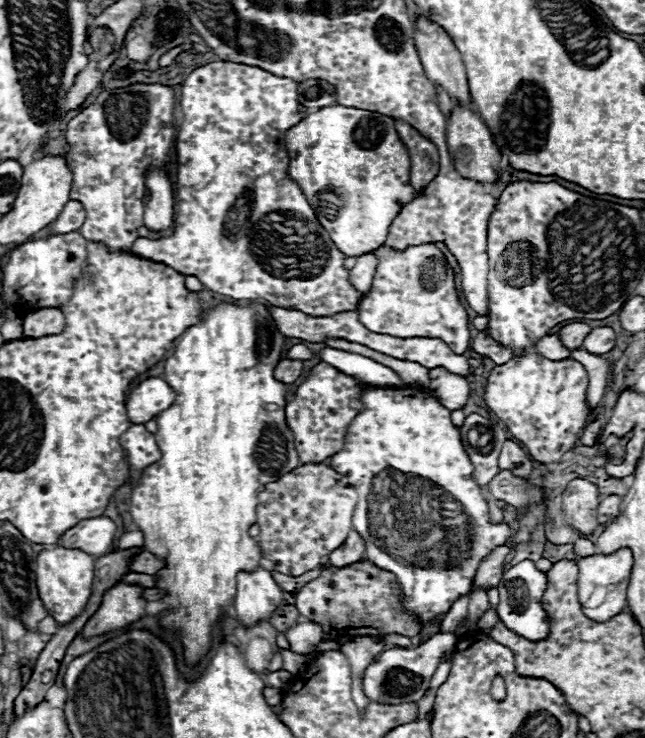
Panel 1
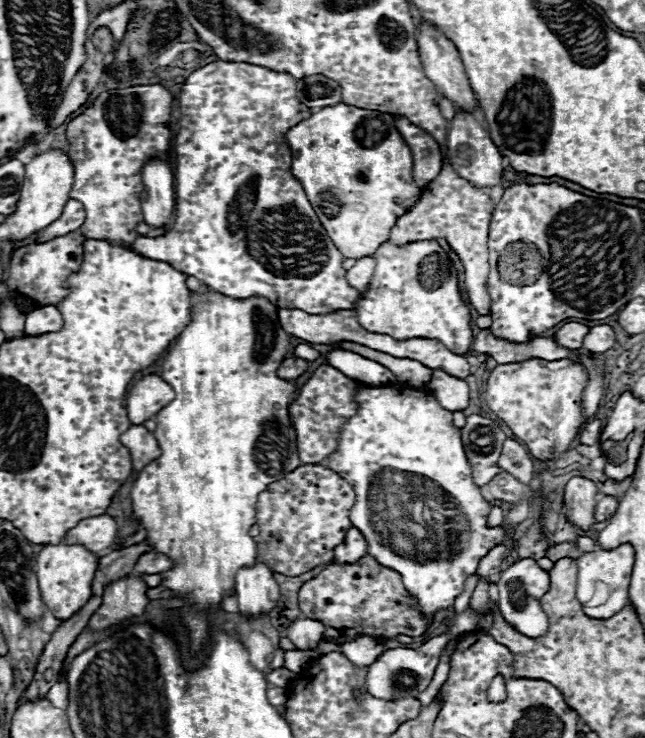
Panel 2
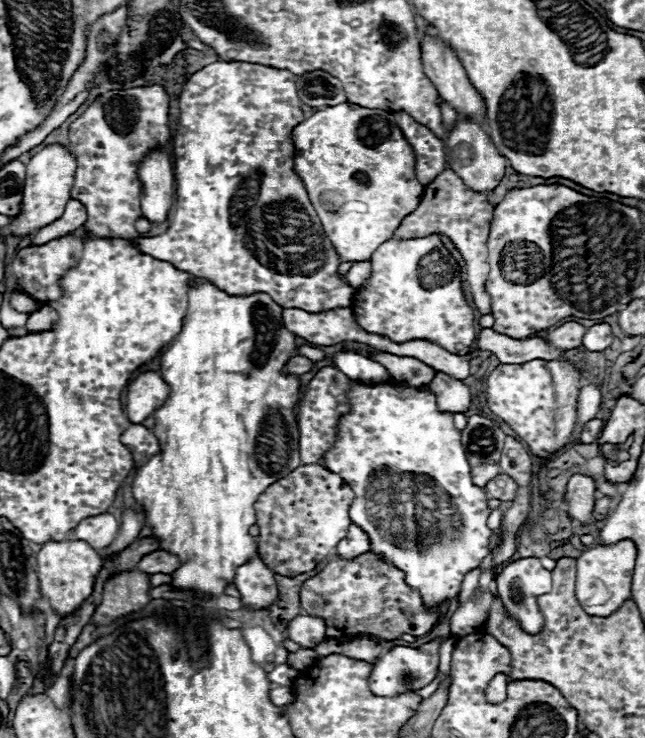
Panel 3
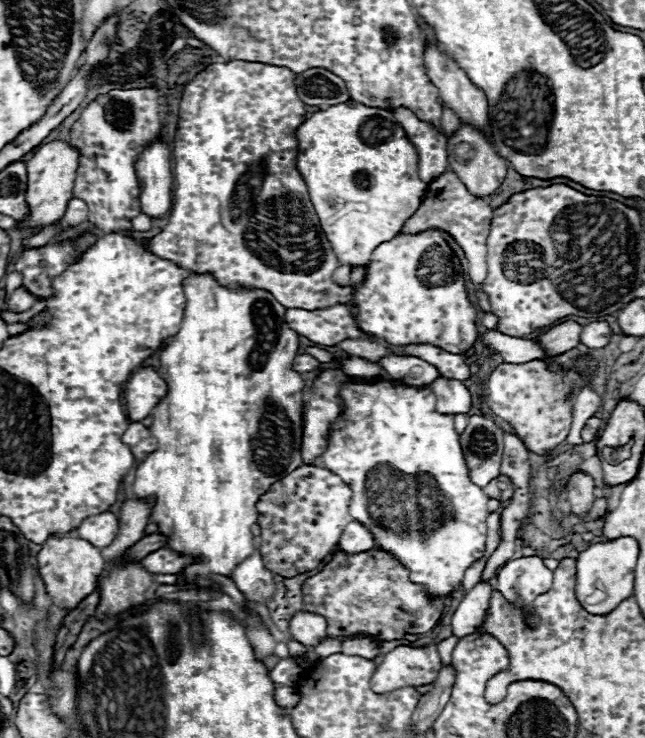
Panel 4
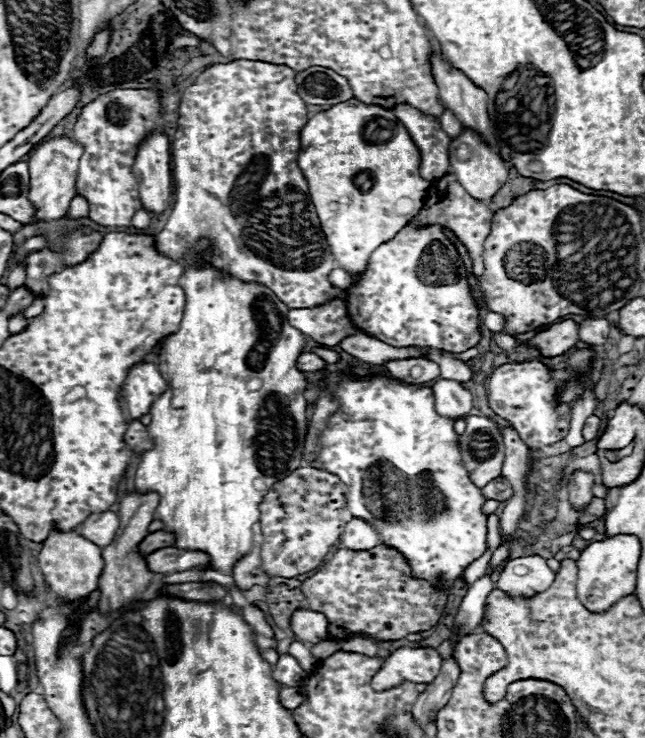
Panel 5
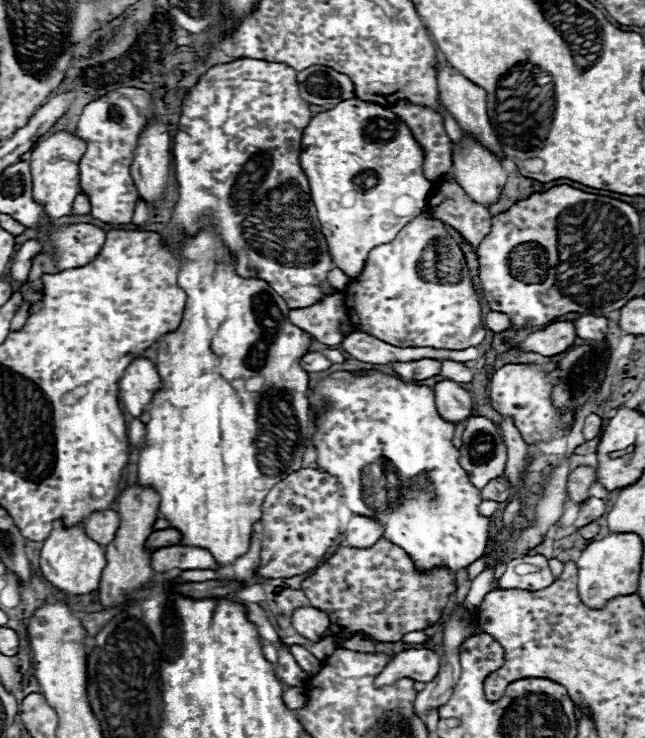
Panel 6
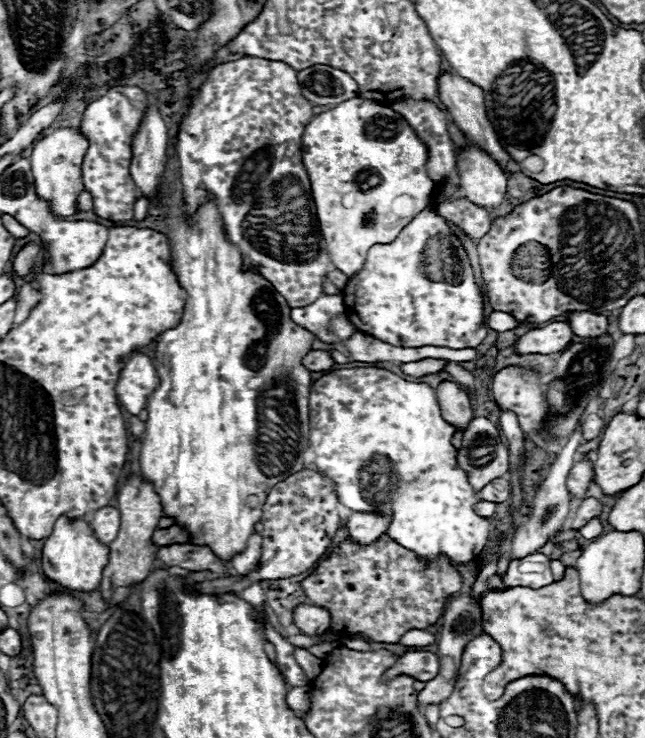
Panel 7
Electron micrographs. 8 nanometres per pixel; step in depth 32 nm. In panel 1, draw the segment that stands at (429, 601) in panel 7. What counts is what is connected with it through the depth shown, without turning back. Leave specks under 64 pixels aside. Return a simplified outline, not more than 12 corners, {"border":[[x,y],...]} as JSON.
{"border":[[360,560],[322,570],[298,612],[338,636],[416,636],[396,576]]}

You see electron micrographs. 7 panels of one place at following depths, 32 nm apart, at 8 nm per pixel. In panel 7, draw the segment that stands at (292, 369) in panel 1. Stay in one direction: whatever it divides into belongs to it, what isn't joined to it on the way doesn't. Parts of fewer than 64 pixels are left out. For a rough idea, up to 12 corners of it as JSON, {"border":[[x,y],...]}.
{"border":[[310,350],[304,364],[310,372],[330,370],[332,360],[324,350]]}

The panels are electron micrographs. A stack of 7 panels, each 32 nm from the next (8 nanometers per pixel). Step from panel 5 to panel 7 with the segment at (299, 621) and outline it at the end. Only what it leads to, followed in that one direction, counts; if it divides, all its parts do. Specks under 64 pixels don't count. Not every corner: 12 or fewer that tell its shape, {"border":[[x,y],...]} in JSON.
{"border":[[302,604],[294,624],[306,636],[320,636],[330,628],[324,608]]}

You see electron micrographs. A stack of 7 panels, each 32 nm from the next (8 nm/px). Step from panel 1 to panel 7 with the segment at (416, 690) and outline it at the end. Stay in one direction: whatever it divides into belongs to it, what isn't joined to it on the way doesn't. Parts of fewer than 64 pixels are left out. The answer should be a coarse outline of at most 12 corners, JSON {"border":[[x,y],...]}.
{"border":[[408,650],[384,672],[428,682],[440,670],[440,658],[428,650]]}

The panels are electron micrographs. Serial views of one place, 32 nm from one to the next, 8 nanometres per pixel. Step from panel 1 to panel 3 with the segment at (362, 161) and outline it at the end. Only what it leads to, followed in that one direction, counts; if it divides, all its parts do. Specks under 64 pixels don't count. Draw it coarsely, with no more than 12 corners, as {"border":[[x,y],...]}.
{"border":[[342,102],[292,130],[342,260],[422,198],[394,114]]}

